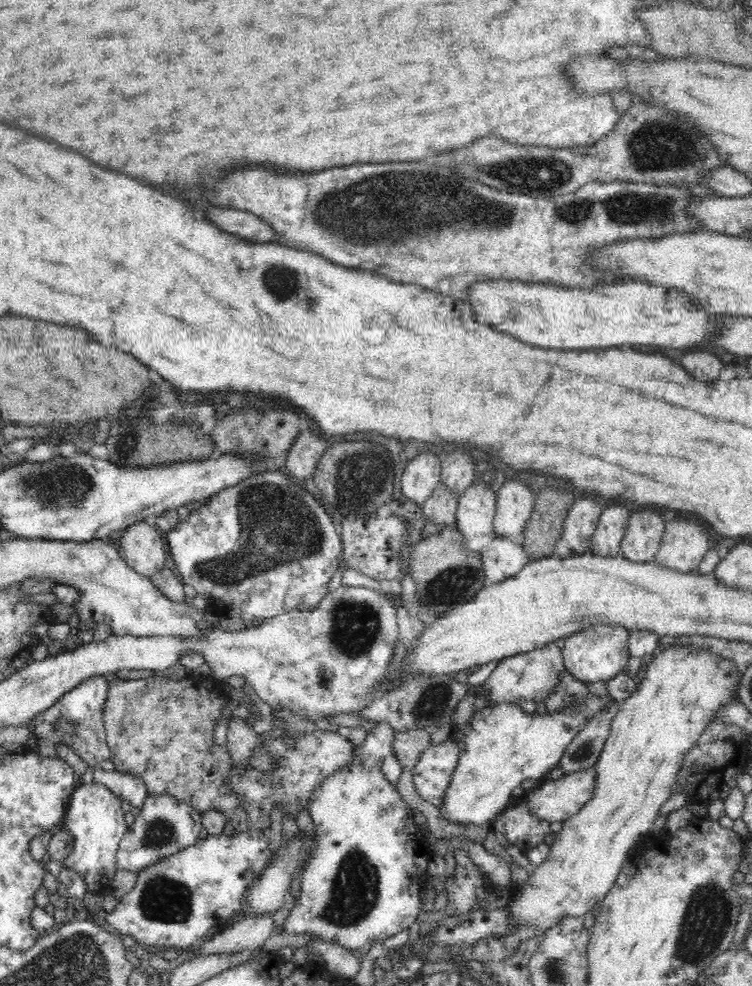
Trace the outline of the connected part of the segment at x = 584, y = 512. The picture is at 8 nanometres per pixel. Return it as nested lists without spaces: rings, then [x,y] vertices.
[[[584,496],[584,498],[578,498],[576,502],[570,508],[568,518],[564,524],[560,540],[554,546],[554,553],[557,557],[568,558],[574,556],[582,556],[588,551],[591,545],[591,537],[596,530],[600,515],[604,510],[604,504],[592,496]]]

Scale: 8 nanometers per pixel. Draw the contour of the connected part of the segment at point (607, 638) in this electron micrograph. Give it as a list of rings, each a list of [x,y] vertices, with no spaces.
[[[595,622],[584,627],[561,642],[564,666],[576,679],[589,684],[613,679],[622,673],[630,658],[630,631],[624,626]]]

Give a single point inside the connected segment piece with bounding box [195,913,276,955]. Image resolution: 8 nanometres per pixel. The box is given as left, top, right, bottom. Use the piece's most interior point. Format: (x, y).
(251, 932)

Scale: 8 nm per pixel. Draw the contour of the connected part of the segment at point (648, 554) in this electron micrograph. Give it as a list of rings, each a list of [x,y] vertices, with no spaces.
[[[640,508],[630,517],[624,538],[621,540],[621,556],[632,562],[654,561],[666,530],[667,518],[656,508]]]

